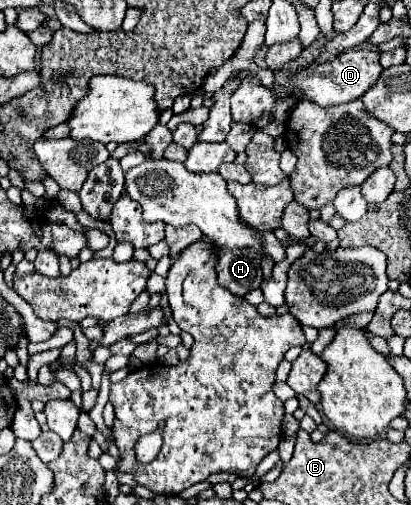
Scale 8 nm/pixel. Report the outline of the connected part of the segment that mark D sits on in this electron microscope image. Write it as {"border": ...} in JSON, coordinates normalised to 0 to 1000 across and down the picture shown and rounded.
{"border":[[[869,97],[869,101],[835,101],[810,125],[757,125],[742,141],[723,145],[708,156],[708,176],[737,176],[747,196],[762,196],[781,212],[805,212],[805,208],[830,208],[849,204],[869,192],[878,192],[927,149],[932,133],[922,129],[922,105],[917,101],[893,101],[893,97]]]}

